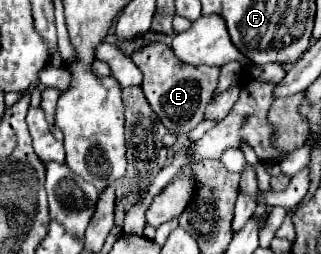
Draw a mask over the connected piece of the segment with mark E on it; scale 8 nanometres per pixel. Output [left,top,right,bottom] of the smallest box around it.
[132,43,220,135]

